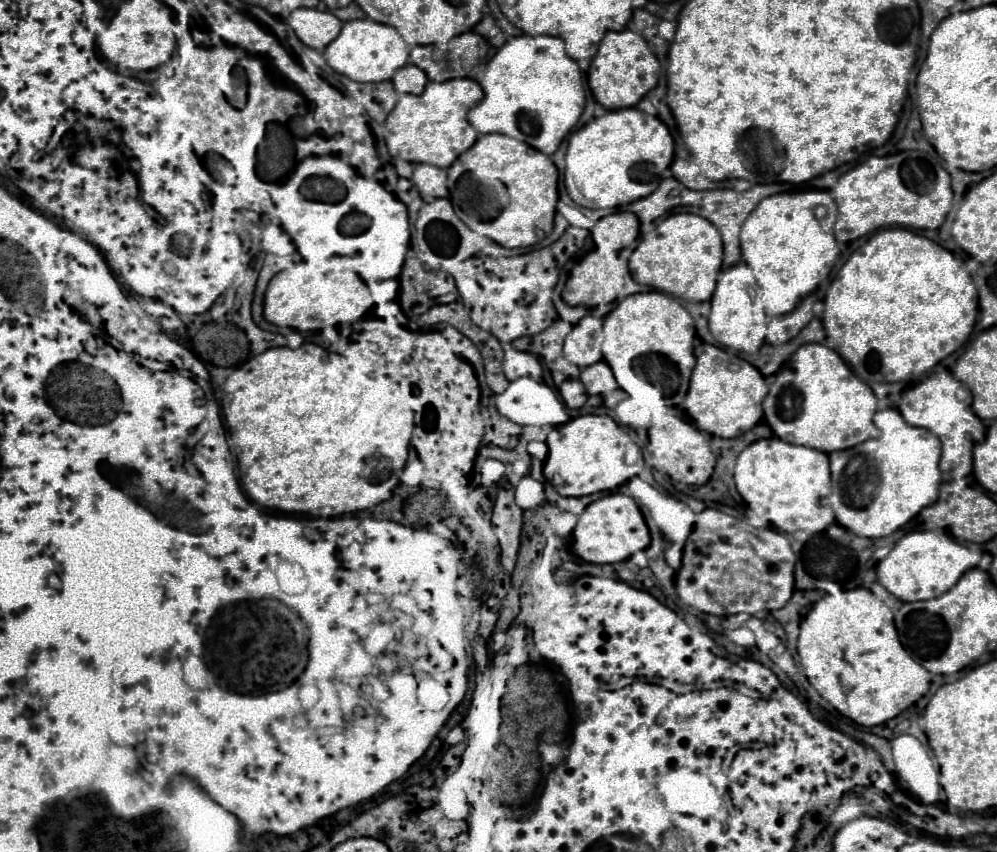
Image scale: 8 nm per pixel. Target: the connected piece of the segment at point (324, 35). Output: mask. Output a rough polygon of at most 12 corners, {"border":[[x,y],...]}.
{"border":[[297,8],[287,24],[303,44],[323,50],[343,26],[335,14]]}

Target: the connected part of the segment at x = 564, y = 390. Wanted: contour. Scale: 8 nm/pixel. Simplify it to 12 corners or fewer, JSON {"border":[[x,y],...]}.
{"border":[[565,380],[559,394],[567,408],[581,408],[587,392],[581,380]]}

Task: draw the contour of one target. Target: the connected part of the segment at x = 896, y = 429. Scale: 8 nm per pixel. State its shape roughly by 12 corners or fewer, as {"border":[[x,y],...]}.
{"border":[[895,408],[831,452],[837,522],[883,538],[939,498],[941,440]]}

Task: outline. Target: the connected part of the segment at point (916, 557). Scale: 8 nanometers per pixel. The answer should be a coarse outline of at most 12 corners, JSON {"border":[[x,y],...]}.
{"border":[[941,530],[909,532],[877,564],[899,600],[937,598],[981,560]]}

